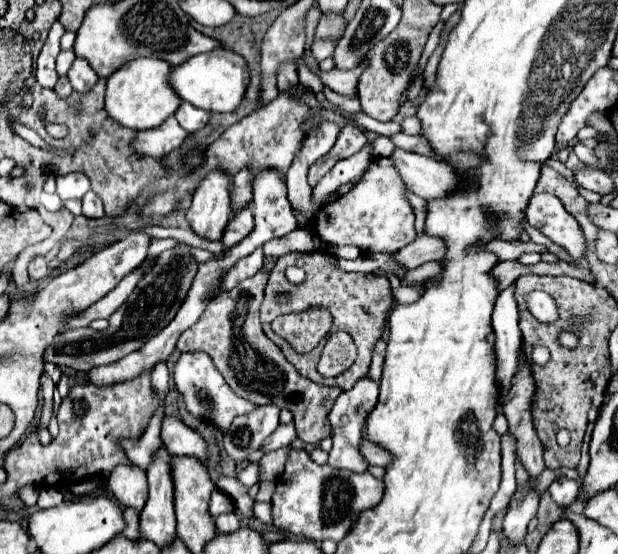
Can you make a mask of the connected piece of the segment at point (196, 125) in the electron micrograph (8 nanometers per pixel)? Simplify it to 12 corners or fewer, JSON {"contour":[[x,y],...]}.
{"contour":[[184,102],[176,120],[196,132],[208,124],[210,112]]}

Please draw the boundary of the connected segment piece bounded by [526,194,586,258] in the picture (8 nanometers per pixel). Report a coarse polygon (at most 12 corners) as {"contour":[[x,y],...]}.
{"contour":[[534,194],[528,224],[574,258],[584,236],[560,198]]}

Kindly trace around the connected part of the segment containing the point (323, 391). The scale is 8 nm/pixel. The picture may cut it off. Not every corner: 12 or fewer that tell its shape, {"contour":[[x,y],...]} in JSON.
{"contour":[[268,276],[220,292],[182,332],[236,396],[294,416],[300,440],[330,436],[342,390],[302,378],[262,332]]}

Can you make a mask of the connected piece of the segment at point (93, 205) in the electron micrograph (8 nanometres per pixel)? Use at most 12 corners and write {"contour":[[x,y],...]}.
{"contour":[[90,190],[82,200],[86,218],[102,218],[102,200]]}

